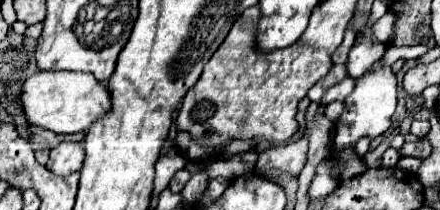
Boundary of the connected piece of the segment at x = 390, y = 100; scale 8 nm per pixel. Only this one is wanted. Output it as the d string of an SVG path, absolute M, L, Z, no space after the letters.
M375 63L369 73L365 73L363 77L357 79L355 91L345 99L345 111L337 125L333 151L355 145L357 139L363 135L373 139L373 137L385 133L391 127L391 117L395 113L395 105L397 105L397 79L391 71L391 67L381 67L379 63Z

